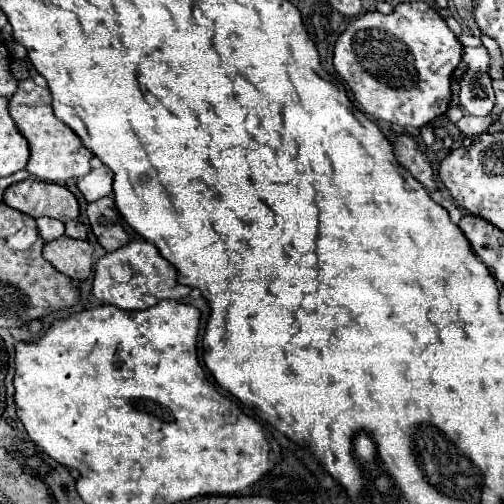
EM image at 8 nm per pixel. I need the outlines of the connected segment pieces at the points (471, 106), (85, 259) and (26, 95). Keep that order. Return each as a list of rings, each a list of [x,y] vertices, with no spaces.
[[[484,46],[464,48],[466,72],[460,80],[460,106],[466,114],[488,116],[494,106],[494,90],[490,78],[490,54]]]
[[[68,236],[46,242],[42,252],[42,256],[50,260],[50,264],[58,272],[66,274],[76,282],[82,282],[92,274],[92,264],[94,264],[92,254],[94,254],[94,248],[90,242],[74,240]]]
[[[26,78],[18,84],[18,92],[10,98],[8,104],[10,116],[16,122],[16,128],[20,134],[24,134],[28,146],[30,146],[30,160],[26,164],[26,170],[36,180],[46,180],[54,184],[62,184],[72,178],[82,178],[86,172],[90,172],[90,158],[92,152],[82,146],[78,136],[60,122],[52,112],[52,98],[48,88],[40,88],[34,84],[32,78]]]

